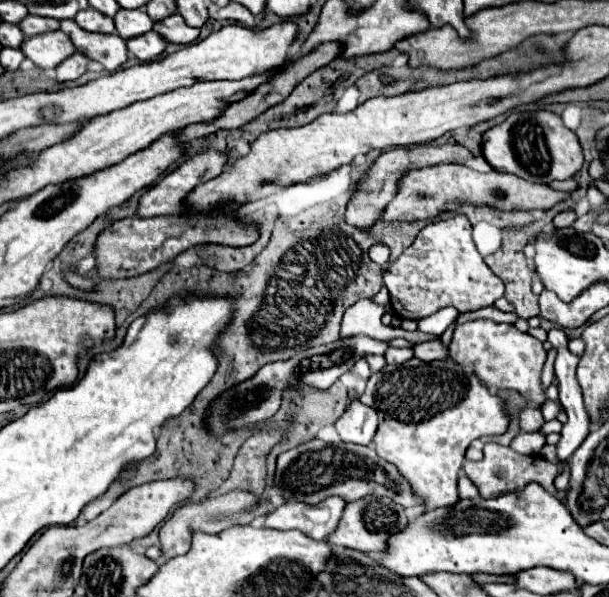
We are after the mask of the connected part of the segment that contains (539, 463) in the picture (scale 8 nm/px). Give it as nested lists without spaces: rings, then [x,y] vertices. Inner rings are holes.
[[[487,443],[483,447],[483,459],[481,461],[467,461],[463,465],[463,471],[477,485],[481,497],[485,497],[485,499],[497,497],[497,495],[503,495],[503,493],[511,493],[511,491],[521,491],[529,481],[537,481],[549,493],[553,493],[557,499],[561,499],[563,503],[567,501],[567,491],[559,491],[553,483],[553,479],[559,473],[557,465],[549,463],[541,455],[521,455],[521,453],[513,451],[511,447],[503,447],[503,445],[497,445],[497,443]]]

